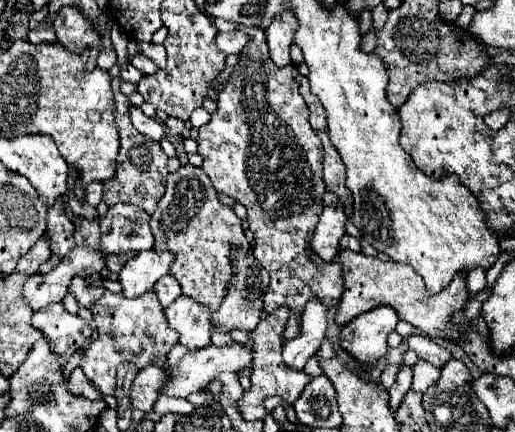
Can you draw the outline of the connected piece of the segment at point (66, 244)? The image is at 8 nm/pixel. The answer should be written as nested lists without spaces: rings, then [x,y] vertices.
[[[60,197],[56,203],[48,210],[46,232],[44,236],[50,242],[50,260],[46,262],[46,270],[56,266],[68,250],[74,248],[74,226],[70,224],[70,219],[64,210],[64,198]]]

